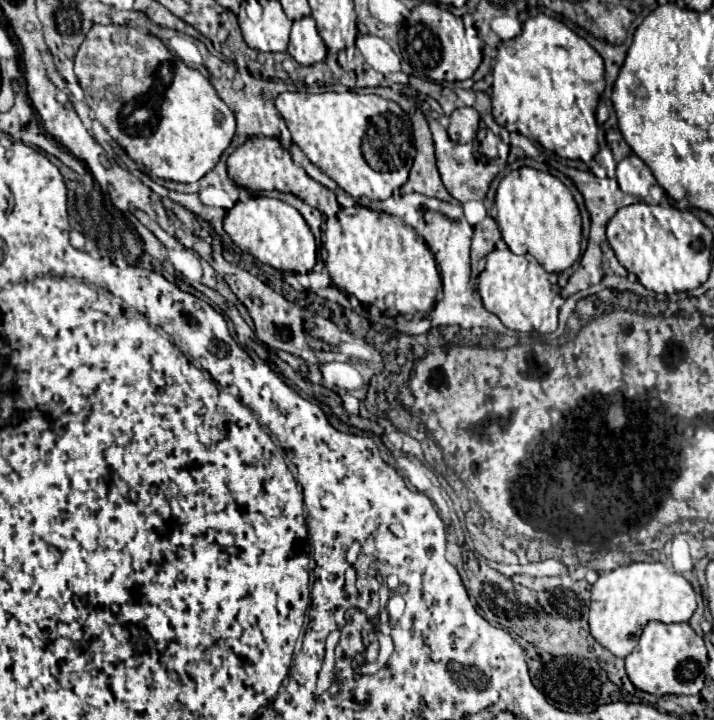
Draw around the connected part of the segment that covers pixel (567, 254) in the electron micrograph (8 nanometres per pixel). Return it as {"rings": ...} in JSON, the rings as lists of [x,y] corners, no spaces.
{"rings":[[[520,168],[510,172],[496,192],[498,228],[514,254],[532,254],[546,272],[562,272],[580,256],[582,222],[572,192],[550,172]]]}

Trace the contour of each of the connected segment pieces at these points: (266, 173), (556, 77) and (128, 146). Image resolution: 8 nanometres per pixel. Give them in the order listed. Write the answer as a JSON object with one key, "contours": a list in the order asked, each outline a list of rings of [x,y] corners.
{"contours":[[[[248,138],[242,146],[238,146],[228,156],[228,176],[248,190],[278,190],[278,192],[290,192],[304,200],[306,204],[318,208],[326,217],[333,217],[340,211],[334,192],[330,192],[320,182],[312,180],[306,170],[292,162],[290,152],[282,148],[282,144],[276,138]]],[[[546,14],[532,16],[524,22],[520,36],[500,44],[492,76],[492,114],[500,126],[504,126],[508,132],[518,132],[528,140],[538,142],[562,158],[578,158],[582,162],[592,160],[592,156],[598,152],[598,122],[594,114],[604,90],[604,62],[582,36],[570,30],[564,22]]],[[[120,24],[92,26],[76,52],[76,76],[94,118],[134,162],[144,164],[146,170],[158,178],[174,182],[198,182],[218,164],[222,152],[234,138],[236,118],[222,102],[210,80],[178,60],[178,56],[174,56],[166,44],[150,32],[140,32],[138,28]]]]}

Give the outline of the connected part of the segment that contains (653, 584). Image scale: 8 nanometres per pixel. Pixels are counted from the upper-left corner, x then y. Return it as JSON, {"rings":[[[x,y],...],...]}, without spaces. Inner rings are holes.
{"rings":[[[634,562],[610,572],[602,572],[592,586],[590,632],[598,644],[618,658],[626,658],[638,644],[650,620],[664,624],[688,622],[696,610],[696,594],[690,582],[662,562]]]}

